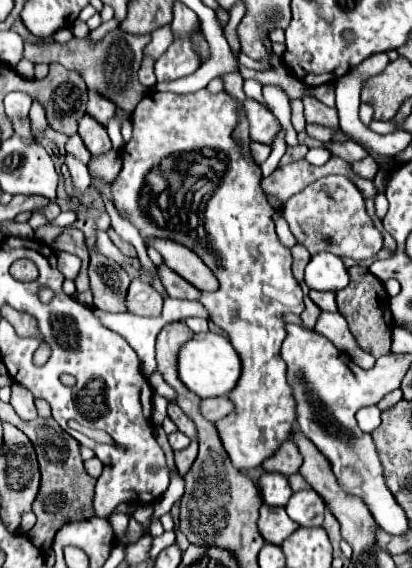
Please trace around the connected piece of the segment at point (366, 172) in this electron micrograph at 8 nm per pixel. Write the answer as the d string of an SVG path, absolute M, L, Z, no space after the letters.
M370 156L364 158L364 160L352 162L350 166L352 166L354 174L358 174L360 178L366 178L366 180L372 180L372 178L376 176L376 172L378 172L378 164L376 164L376 160L372 160Z

